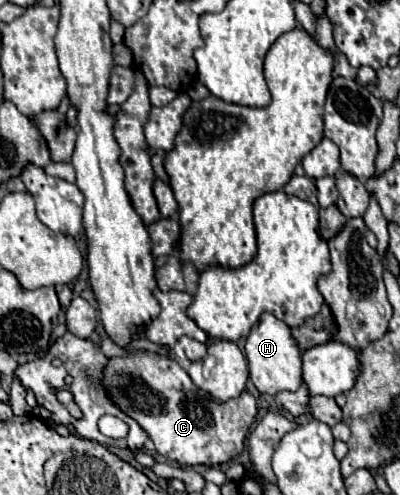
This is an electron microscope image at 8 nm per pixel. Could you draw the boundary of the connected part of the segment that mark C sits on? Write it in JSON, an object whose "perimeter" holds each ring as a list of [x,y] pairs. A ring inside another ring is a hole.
{"perimeter":[[[125,350],[123,356],[109,358],[107,368],[103,368],[103,388],[111,398],[111,402],[119,406],[121,412],[131,416],[149,434],[157,452],[161,456],[175,460],[179,466],[199,466],[199,464],[215,466],[215,464],[229,462],[243,450],[249,426],[257,416],[255,398],[247,390],[241,392],[243,396],[231,398],[227,402],[215,400],[211,394],[197,388],[189,378],[189,374],[175,360],[161,356],[157,352]]]}

